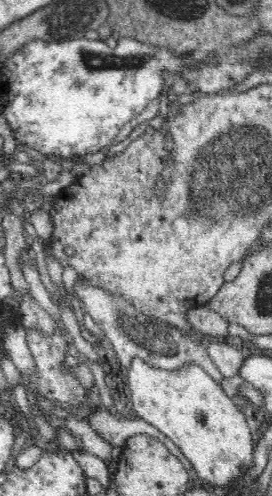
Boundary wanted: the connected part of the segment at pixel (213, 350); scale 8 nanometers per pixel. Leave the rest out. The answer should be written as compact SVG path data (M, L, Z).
M214 339L205 347L208 350L209 358L212 358L213 364L217 366L217 370L224 378L231 378L231 376L238 374L240 366L244 362L239 345L228 339Z

